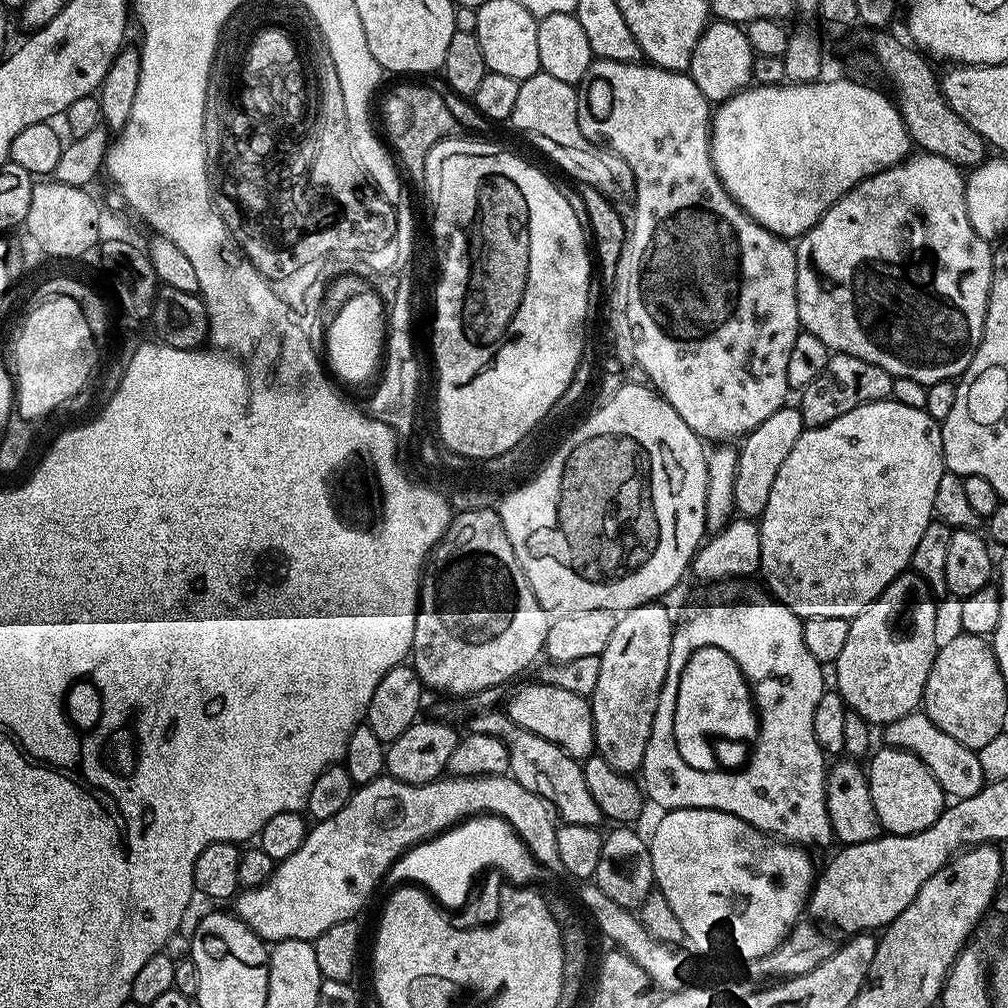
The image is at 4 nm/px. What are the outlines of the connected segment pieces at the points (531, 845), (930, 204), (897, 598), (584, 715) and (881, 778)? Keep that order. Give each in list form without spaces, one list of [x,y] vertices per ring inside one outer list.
[[[385,774],[377,778],[377,780],[370,781],[369,784],[359,785],[359,787],[353,791],[351,798],[346,802],[346,806],[342,806],[342,810],[338,810],[338,814],[334,814],[334,818],[313,823],[308,829],[308,837],[304,839],[302,846],[298,846],[298,850],[294,850],[294,854],[290,854],[290,858],[279,861],[279,863],[273,867],[270,878],[265,884],[257,888],[243,889],[243,891],[235,897],[234,905],[236,904],[236,908],[234,907],[234,915],[241,920],[255,936],[260,937],[260,939],[265,942],[275,942],[278,940],[310,940],[314,942],[326,930],[330,930],[330,926],[334,926],[343,920],[353,919],[353,917],[357,915],[355,912],[362,911],[364,903],[371,898],[372,891],[376,888],[376,883],[378,883],[380,879],[383,881],[385,877],[387,877],[389,868],[391,868],[408,849],[412,848],[413,845],[417,845],[421,841],[426,841],[452,828],[453,825],[463,821],[465,818],[473,818],[481,814],[500,816],[504,819],[509,826],[517,832],[521,841],[532,851],[533,858],[536,859],[545,870],[551,870],[551,868],[554,868],[554,870],[562,869],[562,858],[558,858],[557,825],[555,823],[552,824],[552,820],[554,821],[553,813],[544,801],[538,799],[534,794],[530,794],[530,790],[526,790],[526,786],[522,786],[518,781],[513,780],[511,775],[454,776],[448,774],[429,784],[407,784],[406,782],[398,782],[394,777]]]
[[[929,152],[909,155],[907,160],[895,164],[893,168],[866,178],[834,206],[830,206],[828,213],[806,235],[799,237],[795,250],[798,266],[798,318],[803,331],[814,334],[814,338],[818,338],[818,342],[825,344],[833,353],[841,352],[862,358],[862,362],[874,362],[874,366],[882,366],[882,370],[886,370],[893,378],[914,378],[914,382],[927,386],[943,380],[955,381],[964,375],[984,336],[988,299],[992,289],[994,248],[977,234],[974,226],[970,226],[970,214],[966,210],[966,176],[957,164]]]
[[[905,570],[890,582],[890,586],[886,586],[886,590],[882,590],[882,594],[878,594],[878,598],[874,598],[874,602],[870,602],[870,606],[866,606],[866,610],[850,621],[850,635],[846,637],[846,646],[842,646],[842,654],[838,654],[834,665],[834,688],[849,709],[856,711],[869,725],[887,726],[921,707],[926,678],[938,651],[936,604],[932,599],[934,593],[927,582],[915,571]]]
[[[533,682],[509,698],[506,713],[518,726],[556,743],[577,760],[593,755],[596,739],[592,729],[591,707],[582,702],[581,697],[572,696],[570,690],[549,688],[539,682]]]
[[[880,746],[871,753],[872,761],[866,764],[870,798],[880,819],[880,827],[893,836],[918,834],[926,826],[934,826],[946,807],[946,797],[934,774],[914,754],[901,748]]]

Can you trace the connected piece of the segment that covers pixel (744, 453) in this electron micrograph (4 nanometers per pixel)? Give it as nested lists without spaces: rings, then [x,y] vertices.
[[[785,406],[774,410],[762,426],[743,437],[736,453],[736,473],[734,474],[734,502],[736,512],[741,516],[758,518],[766,510],[766,502],[770,502],[770,489],[774,487],[774,478],[778,478],[778,469],[786,462],[790,450],[794,450],[794,442],[802,438],[804,419],[799,407]]]

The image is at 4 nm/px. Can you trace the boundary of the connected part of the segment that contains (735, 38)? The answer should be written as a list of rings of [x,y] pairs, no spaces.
[[[713,19],[704,29],[694,50],[690,75],[709,102],[723,102],[743,92],[753,83],[752,67],[756,58],[757,55],[748,41],[748,33],[741,25],[731,24],[728,20]]]

